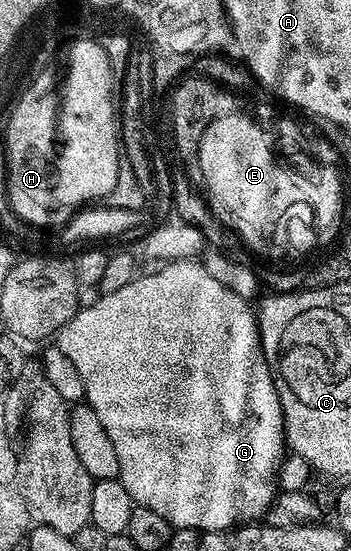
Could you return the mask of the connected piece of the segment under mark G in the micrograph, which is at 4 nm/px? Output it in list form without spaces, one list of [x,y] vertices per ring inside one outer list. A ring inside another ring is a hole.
[[[168,261],[160,265],[152,274],[140,273],[125,288],[117,288],[117,292],[103,294],[97,304],[85,308],[80,306],[57,335],[57,344],[69,360],[73,360],[77,372],[81,372],[81,380],[85,384],[83,393],[86,405],[97,412],[105,432],[109,432],[109,440],[113,440],[113,449],[117,451],[120,482],[125,484],[125,492],[129,492],[136,506],[153,508],[160,516],[169,520],[172,528],[180,530],[229,530],[240,524],[251,524],[262,519],[267,509],[275,500],[277,493],[277,475],[280,473],[285,457],[287,434],[283,430],[283,413],[281,400],[275,387],[273,367],[263,354],[263,339],[259,336],[259,320],[252,303],[248,299],[237,296],[237,292],[229,292],[225,284],[205,272],[202,261]]]

